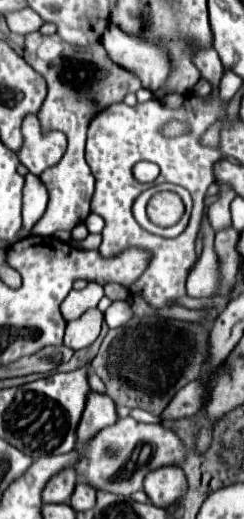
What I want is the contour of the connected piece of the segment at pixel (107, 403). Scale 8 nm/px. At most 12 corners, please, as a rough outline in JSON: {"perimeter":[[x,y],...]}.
{"perimeter":[[90,393],[78,425],[78,445],[118,421],[108,395]]}

